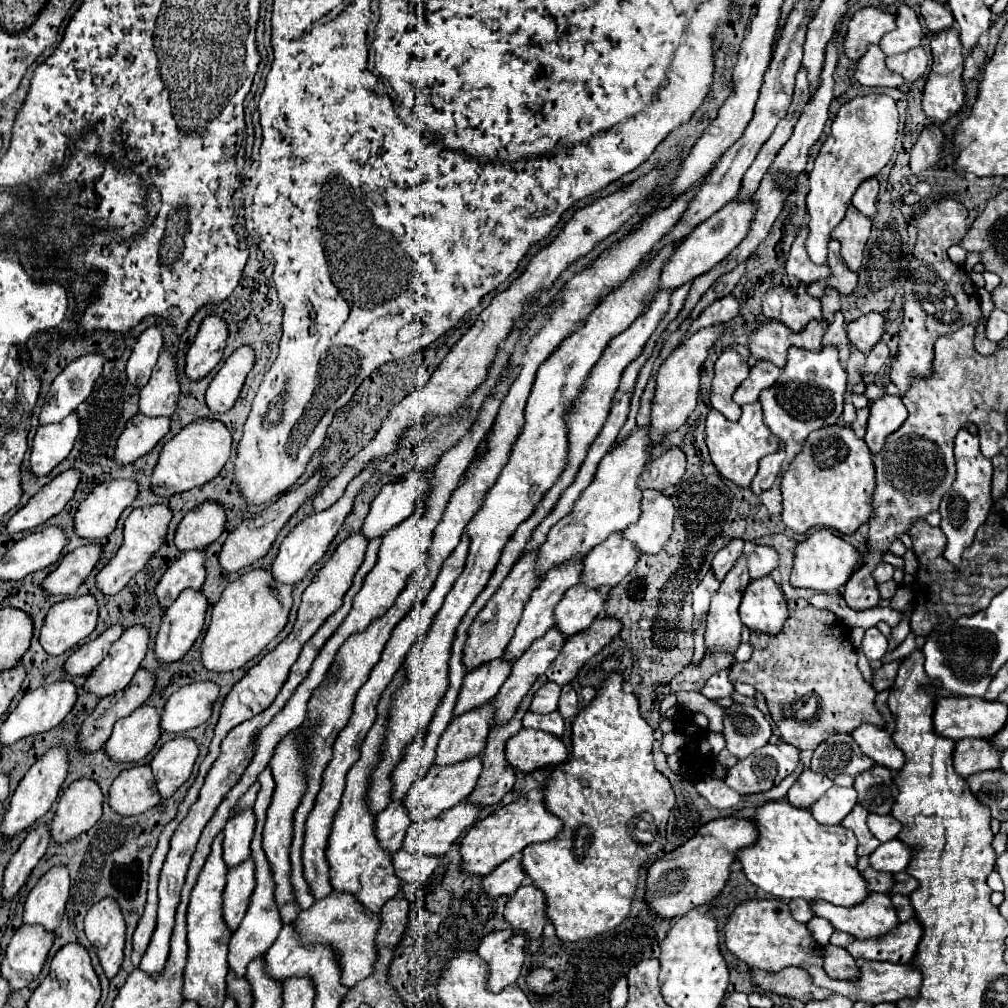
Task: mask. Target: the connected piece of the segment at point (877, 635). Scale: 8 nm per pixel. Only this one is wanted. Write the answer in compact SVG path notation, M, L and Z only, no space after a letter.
M871 627L871 629L865 631L861 649L865 651L865 655L867 655L869 661L881 659L885 655L885 651L887 651L887 639L885 639L885 635L877 627Z

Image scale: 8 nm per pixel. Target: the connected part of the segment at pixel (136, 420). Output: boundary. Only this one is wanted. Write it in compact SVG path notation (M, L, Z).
M135 415L121 433L113 461L121 467L133 465L139 457L147 455L169 431L169 417L159 419L147 419L145 415Z

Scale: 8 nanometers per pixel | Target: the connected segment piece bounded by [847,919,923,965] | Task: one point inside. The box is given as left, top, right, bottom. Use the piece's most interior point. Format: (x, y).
(899, 946)

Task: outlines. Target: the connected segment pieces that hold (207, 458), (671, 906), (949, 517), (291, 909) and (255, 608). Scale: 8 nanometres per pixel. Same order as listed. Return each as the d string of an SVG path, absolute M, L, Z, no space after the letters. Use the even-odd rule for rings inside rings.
M199 419L163 445L159 461L151 473L151 489L159 497L171 497L175 493L201 487L203 483L211 481L215 473L221 471L221 467L229 459L229 451L231 433L227 431L227 427L223 427L223 423L215 419Z
M721 817L721 819L709 821L687 843L683 843L681 847L677 847L671 853L665 853L647 869L647 879L645 879L645 903L647 903L647 907L661 919L677 919L677 917L683 917L685 913L689 913L691 909L709 903L725 887L725 883L729 879L729 865L735 861L735 851L739 847L753 843L753 841L755 841L755 823L751 823L749 819Z
M961 429L955 437L955 461L957 461L957 477L941 499L941 529L947 535L947 547L945 547L945 559L959 565L961 553L965 547L969 547L971 539L975 537L975 531L979 525L985 523L987 513L991 509L991 475L993 467L991 461L985 459L979 451L979 437L971 435L969 431Z
M295 733L287 735L287 739L283 739L279 743L269 767L271 767L271 773L275 779L275 791L273 791L271 805L267 809L267 821L265 821L265 829L263 829L263 851L265 851L265 857L267 857L267 861L271 865L271 873L273 873L275 903L279 907L283 925L287 925L295 919L295 915L299 915L299 907L295 903L295 897L291 891L291 881L289 881L289 871L291 871L289 847L291 847L291 815L295 813L295 807L299 805L303 787L305 787L305 763L303 763L303 753L301 753L299 745L295 743Z
M247 571L243 577L225 587L219 603L211 611L211 623L201 645L203 667L217 673L243 667L275 639L275 635L285 627L287 615L289 613L281 607L275 597L275 589L271 587L271 571Z

